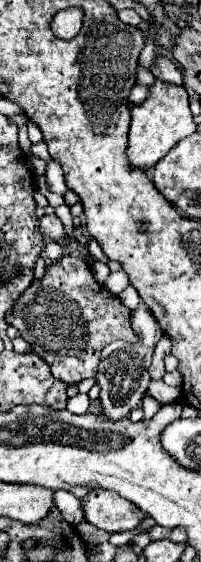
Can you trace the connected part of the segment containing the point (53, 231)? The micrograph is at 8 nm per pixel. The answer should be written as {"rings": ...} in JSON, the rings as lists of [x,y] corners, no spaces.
{"rings":[[[56,214],[40,218],[40,232],[46,234],[54,242],[64,242],[68,238],[66,232],[64,232],[64,226],[62,226],[62,222],[60,222],[60,218]]]}

